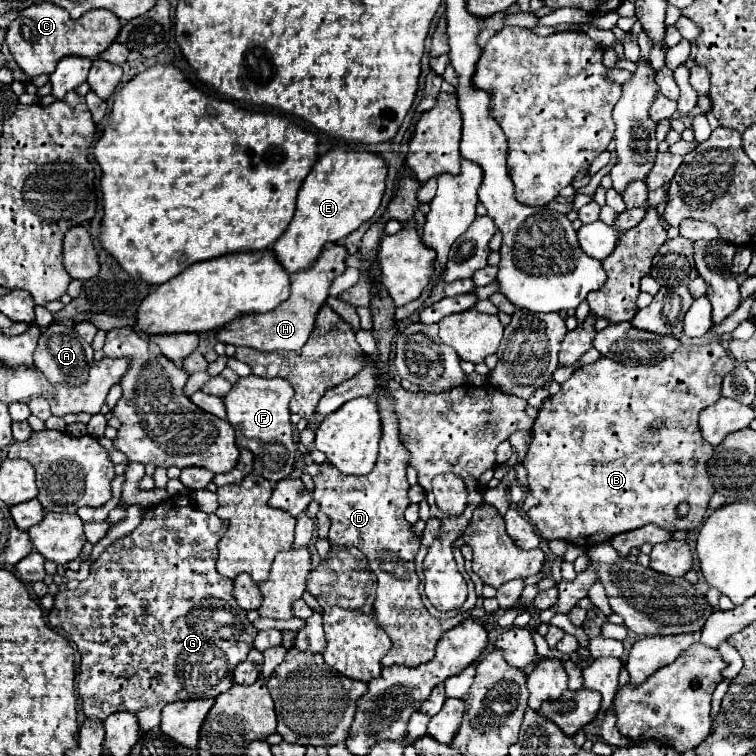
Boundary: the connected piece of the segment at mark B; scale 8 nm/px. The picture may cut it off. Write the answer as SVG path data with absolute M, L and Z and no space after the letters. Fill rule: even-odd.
M710 343L710 345L684 345L680 347L678 351L674 351L674 355L666 357L662 363L654 365L654 367L626 367L626 365L620 365L620 363L614 363L612 359L606 359L606 357L600 357L596 363L590 363L590 365L584 365L580 369L576 369L570 379L566 379L562 383L562 389L548 397L544 401L544 405L540 407L538 411L538 417L532 425L532 431L530 431L530 443L528 443L528 451L522 459L526 471L528 471L528 489L532 491L532 495L538 499L536 507L528 511L528 519L530 523L540 531L540 535L548 541L552 539L564 539L572 545L580 545L580 547L592 547L592 545L598 545L602 541L608 541L612 539L614 535L618 533L624 533L624 531L632 531L632 529L638 529L638 527L644 527L648 523L654 523L662 529L668 529L668 531L676 531L676 529L682 529L682 531L694 531L696 527L700 527L708 515L708 501L710 497L714 495L714 487L706 475L706 461L710 459L712 455L712 445L708 445L704 441L704 437L700 435L700 429L698 429L698 413L716 403L718 397L720 397L720 385L722 385L722 377L726 373L730 373L734 367L734 359L730 357L728 349L722 345L722 343ZM686 501L690 511L684 515L684 517L678 517L678 505Z

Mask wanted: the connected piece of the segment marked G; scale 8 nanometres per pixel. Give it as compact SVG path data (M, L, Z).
M170 497L162 503L158 503L158 507L152 507L154 511L146 511L146 515L142 517L142 523L124 539L114 541L90 567L90 575L86 581L82 581L78 585L76 591L60 591L54 599L54 607L48 615L50 625L54 627L62 627L70 639L76 643L80 657L82 657L82 667L80 667L80 675L78 675L78 695L82 697L82 709L84 715L88 719L100 719L104 721L110 713L116 711L130 711L140 729L142 731L150 731L152 727L160 725L160 711L164 705L174 703L174 701L188 701L188 699L214 699L220 693L228 691L232 687L232 671L234 667L246 659L246 655L250 653L256 633L258 629L248 621L246 611L238 607L236 599L234 599L234 581L226 579L222 575L218 575L216 571L216 559L218 559L218 541L222 539L222 535L226 533L228 523L218 519L216 515L208 515L202 513L200 509L196 509L186 497Z

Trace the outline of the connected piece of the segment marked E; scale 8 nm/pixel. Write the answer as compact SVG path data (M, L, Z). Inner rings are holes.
M336 147L324 153L314 163L300 187L296 213L290 227L274 243L274 255L278 263L288 273L312 267L326 243L338 243L376 213L384 195L384 181L386 165L376 153L352 147Z

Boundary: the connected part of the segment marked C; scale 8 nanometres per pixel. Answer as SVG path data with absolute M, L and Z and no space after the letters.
M44 1L36 3L34 7L26 7L26 11L18 13L18 17L8 25L6 45L18 67L32 79L42 73L52 73L56 69L56 63L66 55L94 59L116 39L118 31L120 19L106 9L86 11L86 15L82 15L80 19L70 19L70 15L62 7Z

